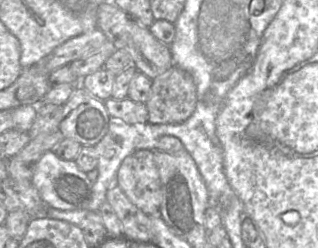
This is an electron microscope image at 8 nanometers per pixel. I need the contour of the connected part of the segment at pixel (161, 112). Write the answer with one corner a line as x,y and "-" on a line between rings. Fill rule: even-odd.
172,67
153,79
151,94
146,101
148,123
173,124
185,122
195,111
197,88
192,76

